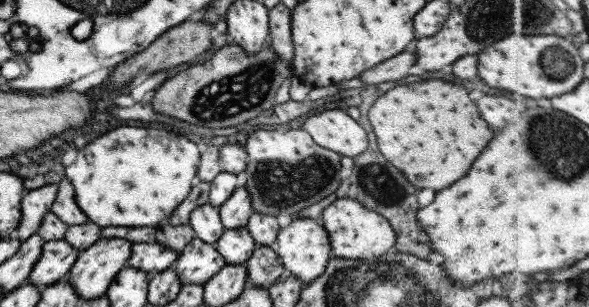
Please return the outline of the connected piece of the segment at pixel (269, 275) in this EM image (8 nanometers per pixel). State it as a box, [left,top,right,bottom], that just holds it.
[245,246,285,288]

